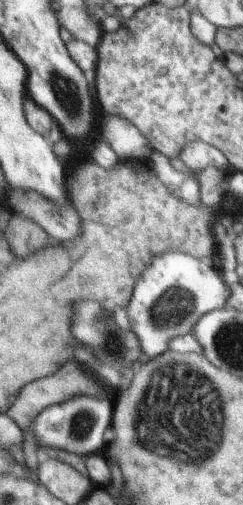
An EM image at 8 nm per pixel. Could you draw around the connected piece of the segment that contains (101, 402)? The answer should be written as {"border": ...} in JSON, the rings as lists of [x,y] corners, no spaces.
{"border":[[[78,395],[64,403],[54,404],[41,411],[34,420],[33,431],[38,445],[57,447],[88,457],[90,454],[100,454],[111,431],[112,405],[104,398]]]}

